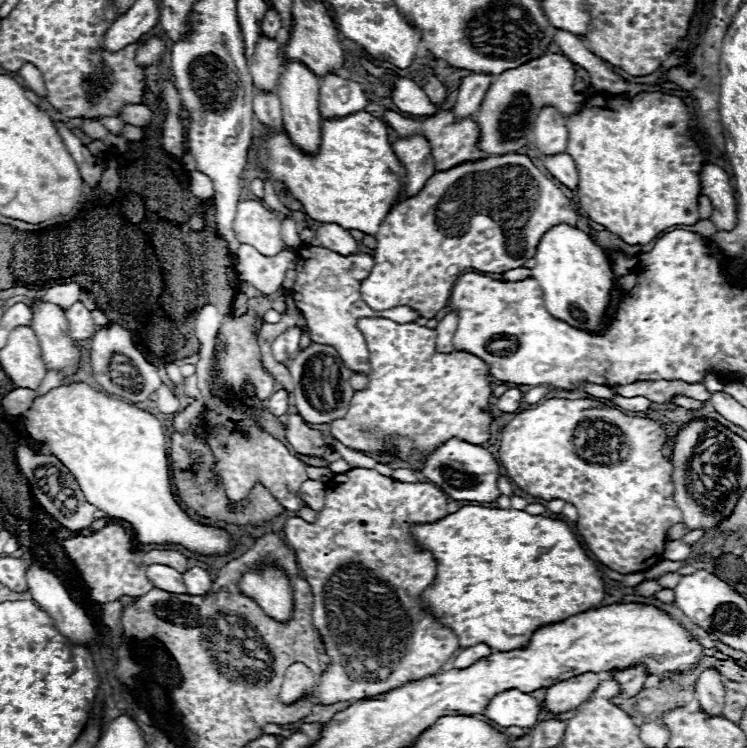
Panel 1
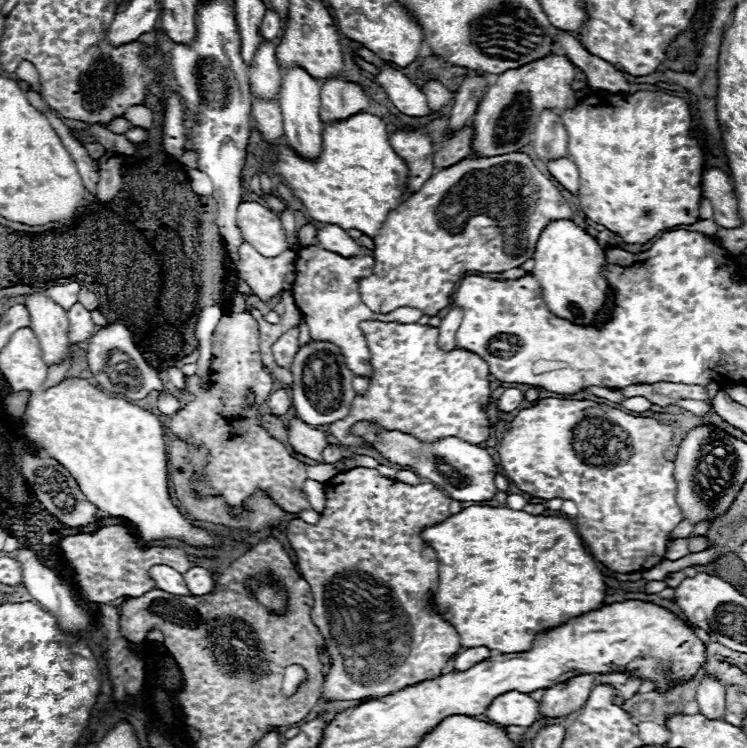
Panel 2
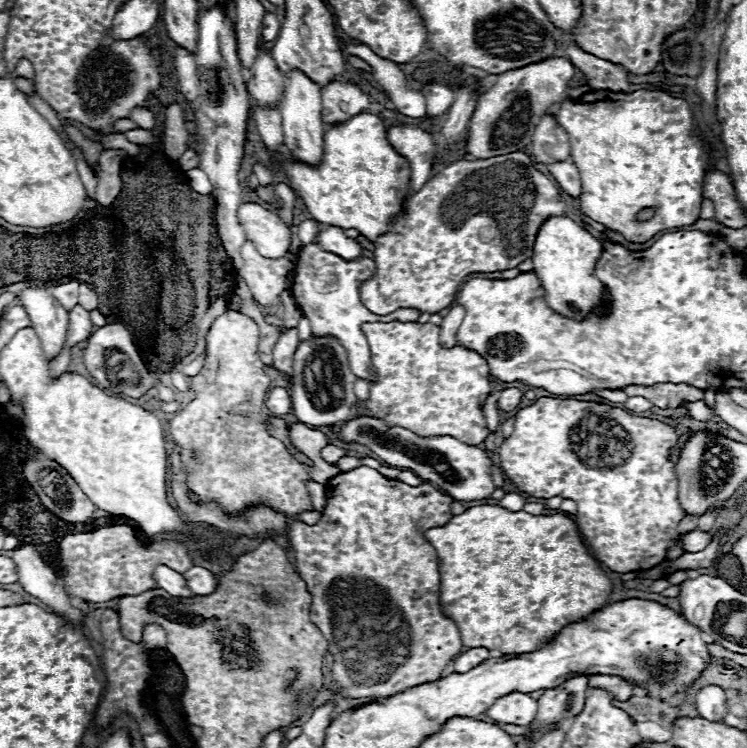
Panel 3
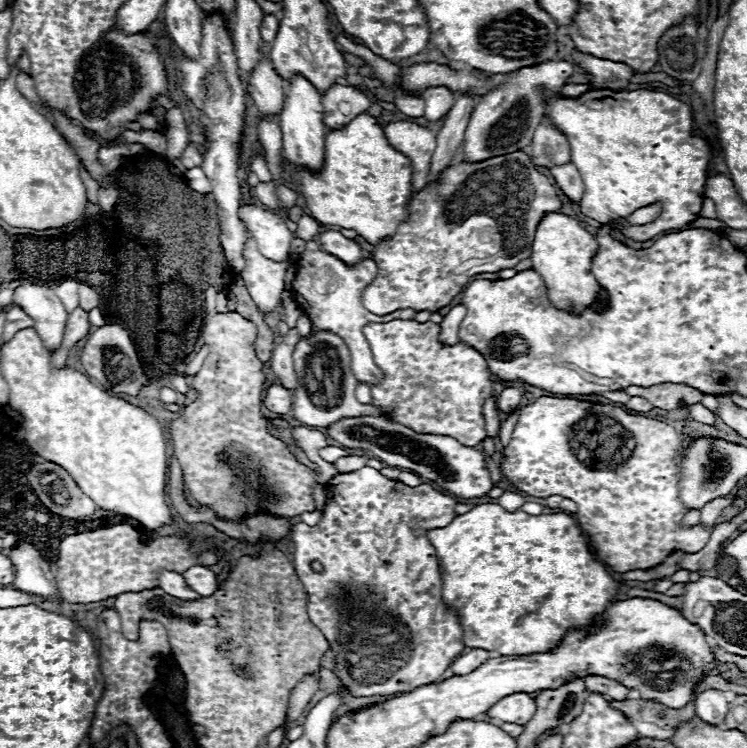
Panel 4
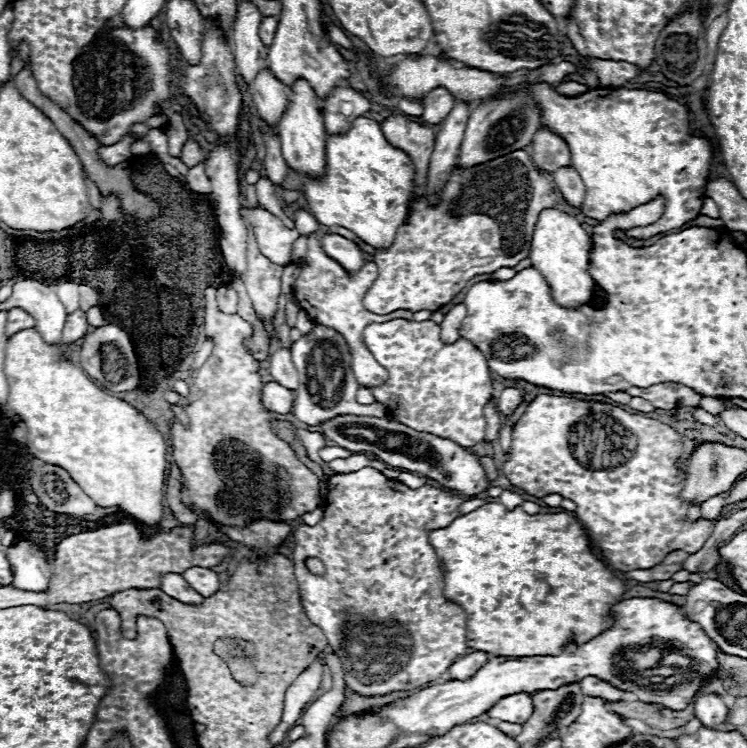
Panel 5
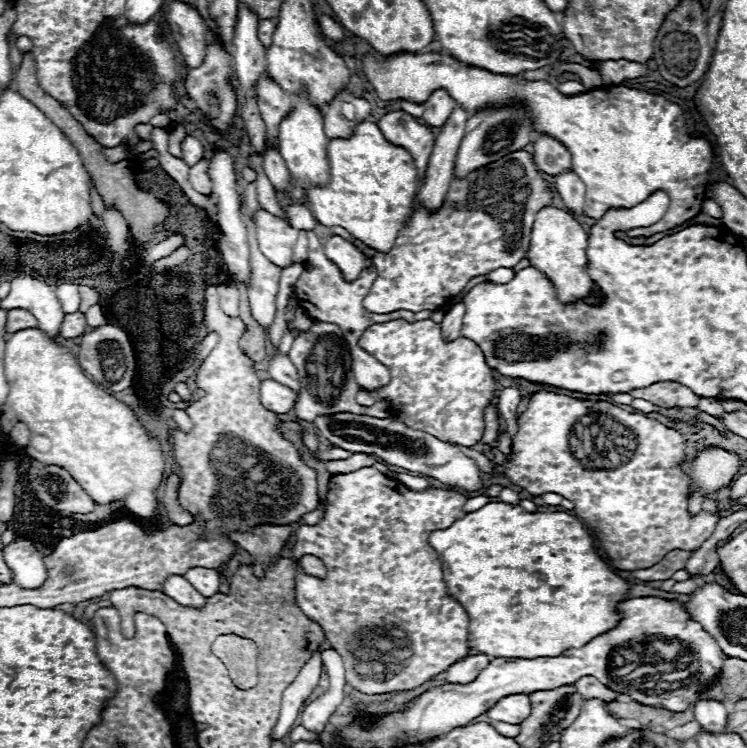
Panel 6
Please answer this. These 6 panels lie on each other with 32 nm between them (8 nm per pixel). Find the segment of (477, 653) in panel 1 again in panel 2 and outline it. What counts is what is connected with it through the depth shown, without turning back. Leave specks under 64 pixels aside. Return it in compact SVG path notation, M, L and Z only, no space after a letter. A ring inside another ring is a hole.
M476 646L476 648L466 648L462 652L458 652L452 660L452 668L454 670L468 670L470 666L474 666L480 660L486 660L490 656L490 648L486 646Z

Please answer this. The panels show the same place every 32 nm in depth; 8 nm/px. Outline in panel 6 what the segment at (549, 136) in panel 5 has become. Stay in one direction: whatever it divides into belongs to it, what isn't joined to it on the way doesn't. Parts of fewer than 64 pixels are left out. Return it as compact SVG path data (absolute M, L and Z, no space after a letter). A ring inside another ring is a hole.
M538 134L536 136L532 160L534 160L538 170L542 170L550 176L556 176L556 174L572 168L568 148L564 144L560 144L560 140L556 140L548 134Z

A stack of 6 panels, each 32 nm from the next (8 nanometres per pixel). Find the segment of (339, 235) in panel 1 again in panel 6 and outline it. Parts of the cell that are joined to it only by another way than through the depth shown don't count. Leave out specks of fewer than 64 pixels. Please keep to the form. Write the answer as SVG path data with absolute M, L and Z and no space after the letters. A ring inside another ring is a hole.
M330 236L324 242L324 254L342 270L346 280L354 280L362 268L366 268L368 258L348 240L340 236Z

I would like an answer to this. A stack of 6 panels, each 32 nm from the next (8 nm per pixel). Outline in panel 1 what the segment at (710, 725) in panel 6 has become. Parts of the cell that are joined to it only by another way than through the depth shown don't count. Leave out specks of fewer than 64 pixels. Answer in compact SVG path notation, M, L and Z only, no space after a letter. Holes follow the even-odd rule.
M706 668L696 682L696 698L700 706L710 716L722 716L724 708L724 684L722 676L716 668Z

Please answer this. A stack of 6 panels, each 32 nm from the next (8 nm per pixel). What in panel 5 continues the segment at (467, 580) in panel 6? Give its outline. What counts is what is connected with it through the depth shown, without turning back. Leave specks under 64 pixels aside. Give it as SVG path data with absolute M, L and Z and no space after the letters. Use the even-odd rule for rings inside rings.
M484 504L464 516L458 516L450 526L440 528L440 530L432 530L428 534L430 544L434 546L438 560L442 564L442 572L444 572L444 596L458 604L464 612L466 612L466 644L474 650L482 650L482 652L490 652L496 656L538 656L538 654L558 654L562 650L562 646L568 642L570 636L578 636L578 638L594 638L600 632L604 632L612 620L610 620L610 608L620 602L620 596L624 592L624 584L604 566L604 562L600 562L592 550L590 550L590 540L586 536L586 532L582 530L580 522L566 514L566 512L558 512L558 514L526 514L522 508L514 508L508 510L502 504Z

